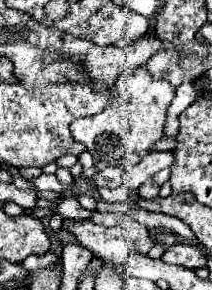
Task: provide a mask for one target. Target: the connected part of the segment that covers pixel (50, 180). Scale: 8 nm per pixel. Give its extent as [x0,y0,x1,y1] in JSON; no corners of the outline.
[29,173,65,193]

